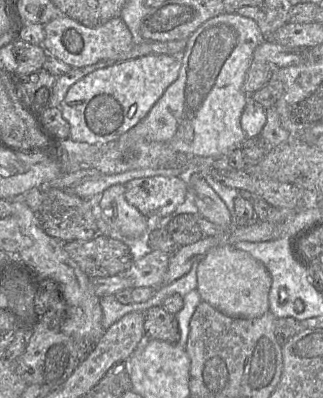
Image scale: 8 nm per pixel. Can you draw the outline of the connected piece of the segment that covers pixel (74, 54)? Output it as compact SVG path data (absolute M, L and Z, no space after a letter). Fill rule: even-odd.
M120 16L105 24L89 28L69 17L56 18L44 25L45 38L42 47L47 54L68 64L71 68L80 68L112 59L128 52L133 46L133 37Z

